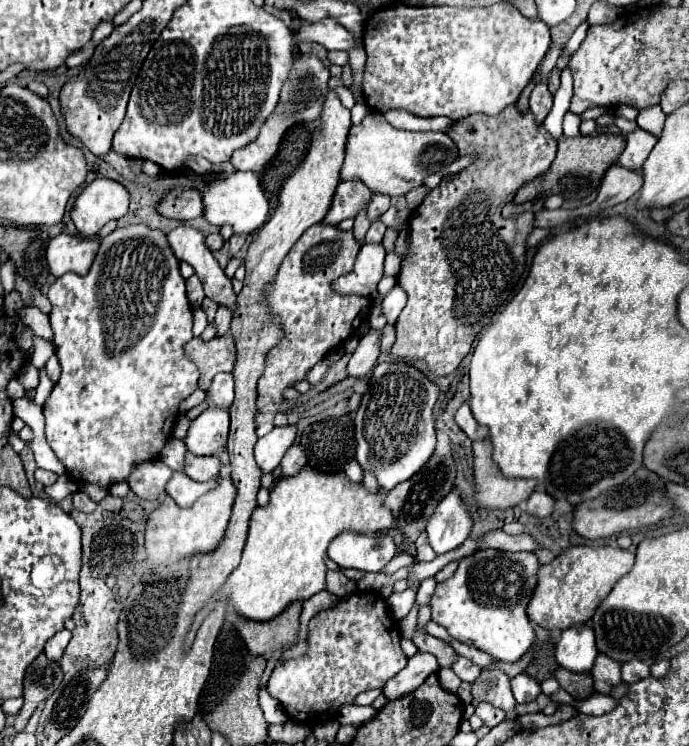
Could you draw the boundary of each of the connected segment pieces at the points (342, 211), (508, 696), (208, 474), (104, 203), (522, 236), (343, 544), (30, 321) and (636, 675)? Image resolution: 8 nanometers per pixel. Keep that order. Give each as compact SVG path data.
M359 179L341 181L335 189L331 207L323 219L327 225L337 225L347 217L355 217L363 207L367 207L371 199L371 189Z
M485 667L481 675L471 683L471 693L475 701L487 701L507 713L513 713L517 705L511 693L509 677L497 667Z
M187 451L185 455L185 469L183 469L193 481L209 481L219 477L221 471L221 463L215 455L211 457L199 457L199 455L191 455Z
M97 177L77 195L71 219L83 237L93 237L111 219L121 219L127 209L127 189L113 179Z
M517 105L507 107L495 117L469 115L459 119L447 129L447 135L455 141L459 157L477 155L477 159L467 169L443 179L439 187L431 189L409 219L413 255L403 263L399 277L399 283L407 293L407 305L395 323L397 341L391 349L391 355L401 361L423 359L439 377L449 375L459 367L463 357L471 351L479 331L501 309L501 303L507 303L523 285L525 241L533 231L533 213L503 219L501 209L505 203L513 201L523 183L543 175L557 153L557 141L545 131L543 123L537 123L529 109L519 111Z
M343 531L333 539L327 553L339 567L351 567L369 573L381 571L397 555L397 545L387 531Z
M23 307L21 313L19 313L21 321L33 329L33 333L41 339L53 339L53 331L49 327L49 319L45 313L41 313L39 309L35 307Z
M631 659L621 665L621 675L623 675L625 683L635 683L635 681L643 679L645 675L649 675L649 665L641 659Z

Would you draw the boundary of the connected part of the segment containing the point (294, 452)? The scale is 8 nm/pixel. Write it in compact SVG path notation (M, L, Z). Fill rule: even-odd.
M293 443L289 447L289 451L285 453L283 461L281 461L281 469L283 469L283 477L295 475L303 465L307 463L307 455L303 451L303 447L299 443Z

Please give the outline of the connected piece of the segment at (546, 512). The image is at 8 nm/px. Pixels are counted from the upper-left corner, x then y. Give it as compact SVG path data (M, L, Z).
M543 489L535 491L527 499L527 505L525 505L525 509L535 517L549 517L553 513L553 507L555 507L555 499L549 493L545 493Z

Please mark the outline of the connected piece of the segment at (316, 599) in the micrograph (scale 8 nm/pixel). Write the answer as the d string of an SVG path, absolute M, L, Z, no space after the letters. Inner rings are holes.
M322 591L302 602L297 644L306 638L308 633L308 623L311 617L320 610L334 607L338 602L339 598L328 591Z

